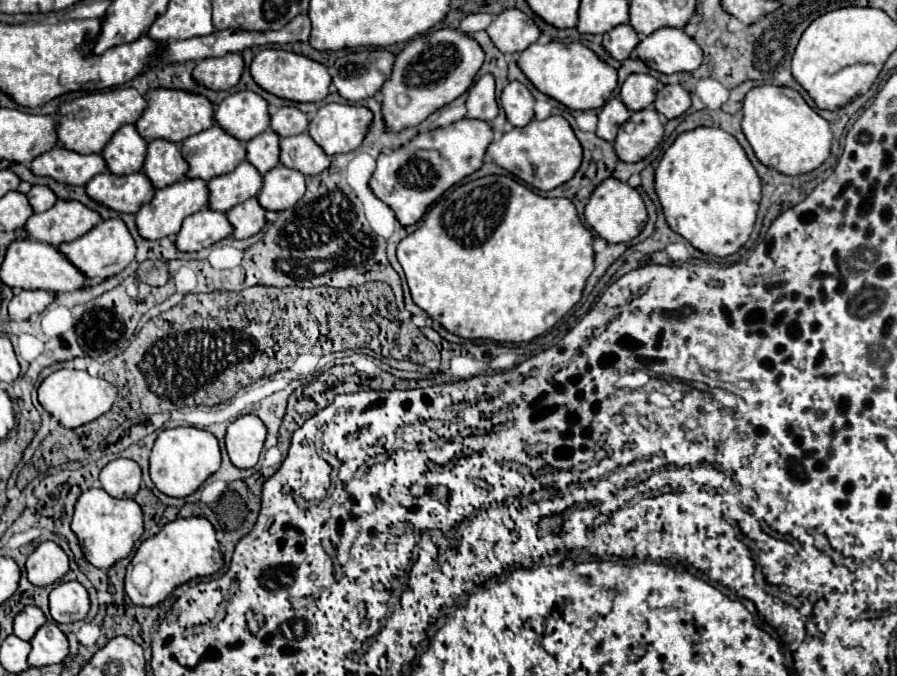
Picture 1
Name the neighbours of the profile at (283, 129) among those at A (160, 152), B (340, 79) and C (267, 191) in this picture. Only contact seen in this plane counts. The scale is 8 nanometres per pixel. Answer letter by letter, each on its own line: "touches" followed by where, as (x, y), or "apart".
A: apart
B: apart
C: apart

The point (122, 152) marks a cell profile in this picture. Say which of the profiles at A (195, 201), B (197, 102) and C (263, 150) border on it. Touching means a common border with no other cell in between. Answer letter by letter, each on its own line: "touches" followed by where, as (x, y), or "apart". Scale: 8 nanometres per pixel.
A: apart
B: touches (139, 133)
C: apart

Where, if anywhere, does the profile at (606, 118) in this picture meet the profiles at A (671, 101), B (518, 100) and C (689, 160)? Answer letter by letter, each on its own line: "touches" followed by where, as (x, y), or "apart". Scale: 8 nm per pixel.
A: apart
B: apart
C: apart

